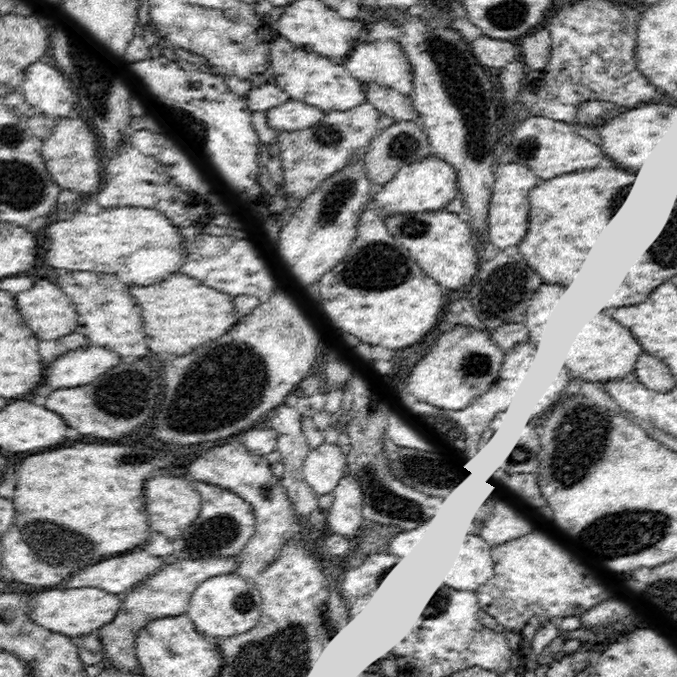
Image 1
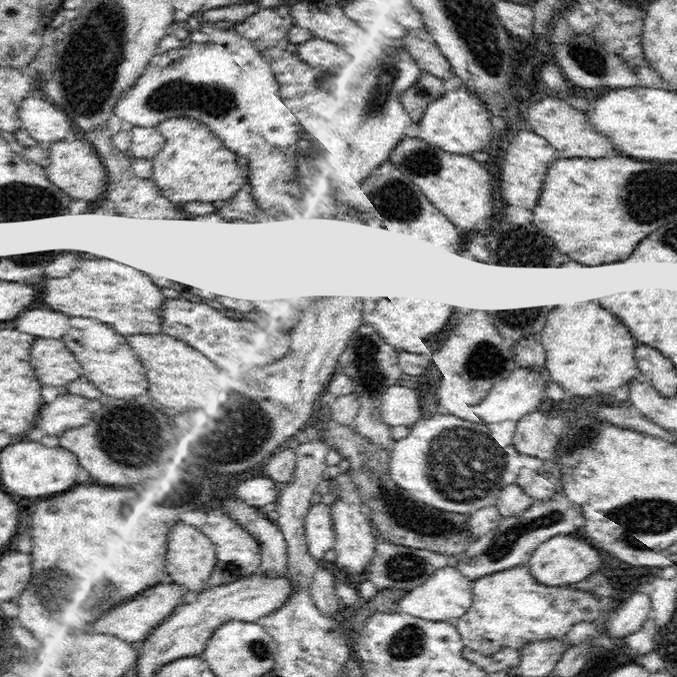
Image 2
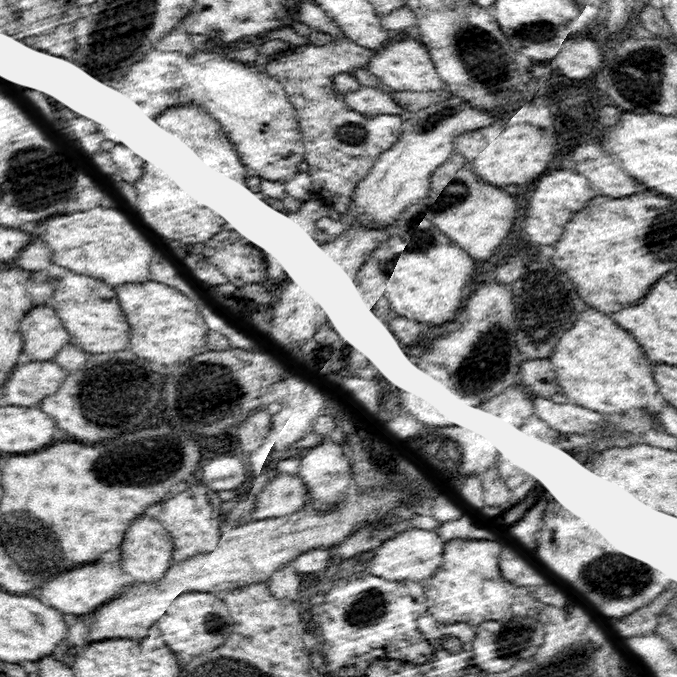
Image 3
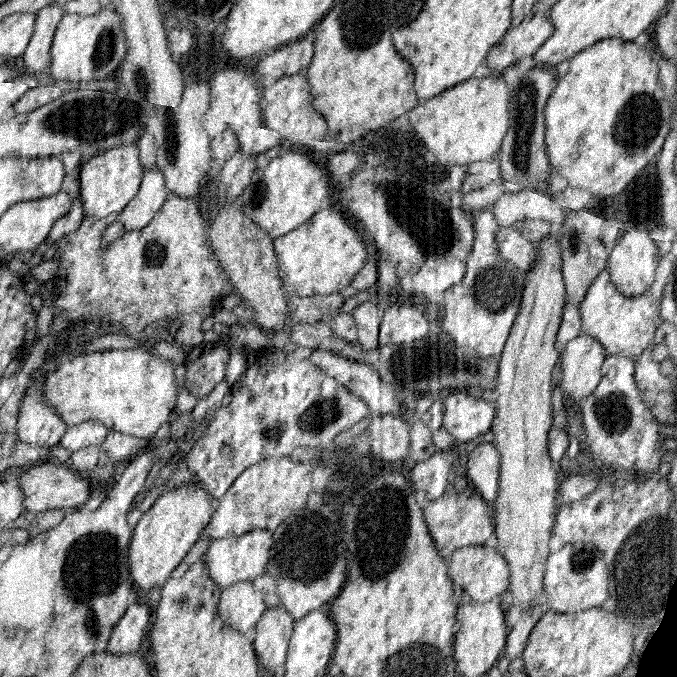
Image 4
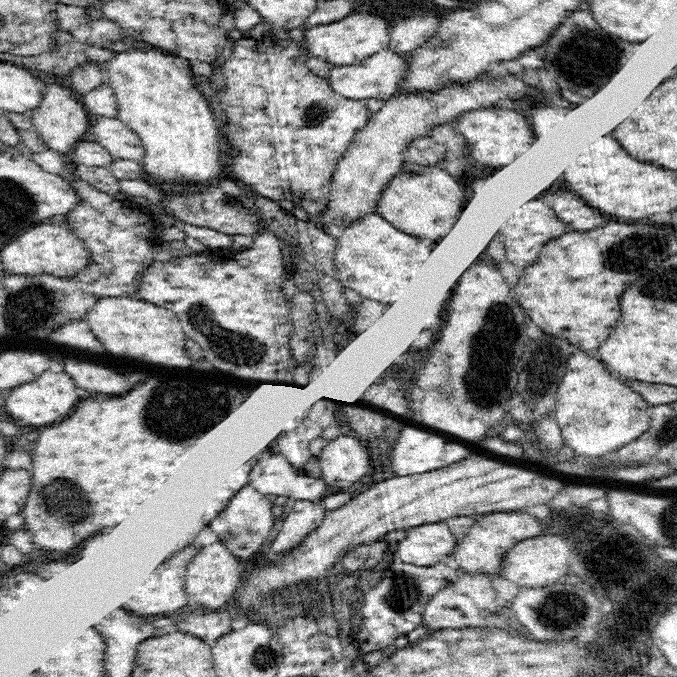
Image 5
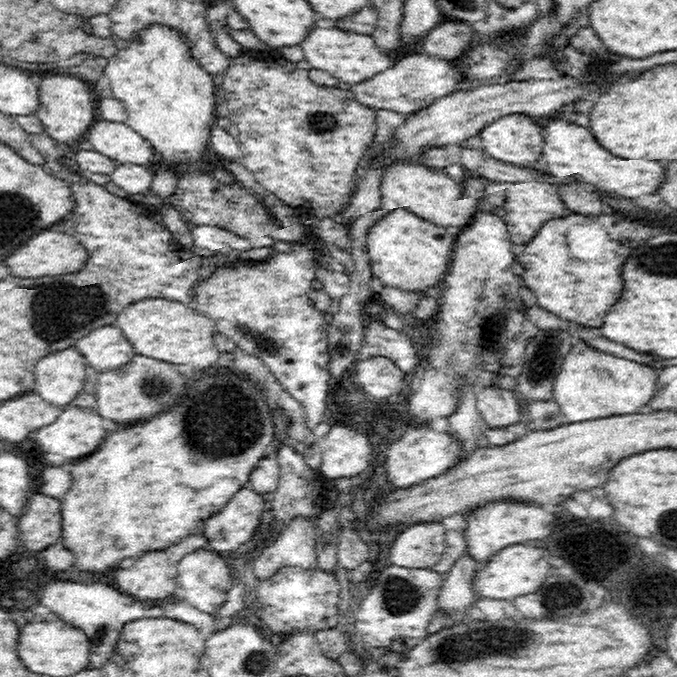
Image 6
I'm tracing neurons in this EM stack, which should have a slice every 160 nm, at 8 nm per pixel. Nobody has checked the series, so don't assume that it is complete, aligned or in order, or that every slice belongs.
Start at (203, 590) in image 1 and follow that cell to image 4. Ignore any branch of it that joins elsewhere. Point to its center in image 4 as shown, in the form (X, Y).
(575, 578)

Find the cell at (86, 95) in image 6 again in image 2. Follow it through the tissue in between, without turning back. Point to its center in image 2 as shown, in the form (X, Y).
(74, 166)

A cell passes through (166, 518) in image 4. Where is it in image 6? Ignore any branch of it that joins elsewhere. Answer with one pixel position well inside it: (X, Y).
(51, 254)

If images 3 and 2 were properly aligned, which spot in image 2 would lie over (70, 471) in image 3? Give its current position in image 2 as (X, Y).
(104, 512)

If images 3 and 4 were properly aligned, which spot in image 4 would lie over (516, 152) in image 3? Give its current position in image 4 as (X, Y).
(253, 133)

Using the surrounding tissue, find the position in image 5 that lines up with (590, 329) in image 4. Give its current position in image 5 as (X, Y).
(470, 540)

